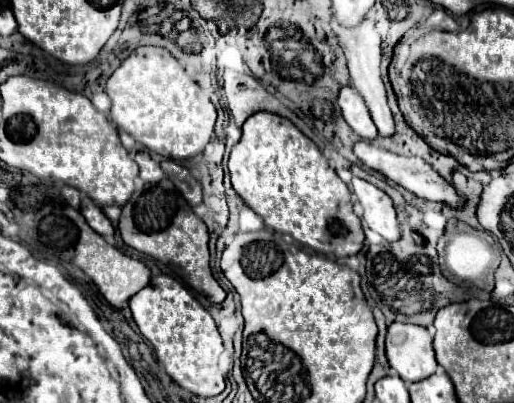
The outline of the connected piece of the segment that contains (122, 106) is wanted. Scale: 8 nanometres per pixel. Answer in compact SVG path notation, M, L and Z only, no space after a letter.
M136 48L108 78L106 92L112 98L112 120L134 136L136 142L170 160L186 160L202 154L214 134L214 104L164 48Z

